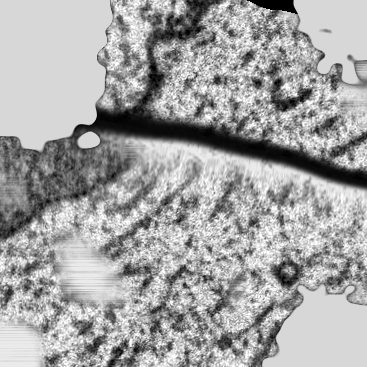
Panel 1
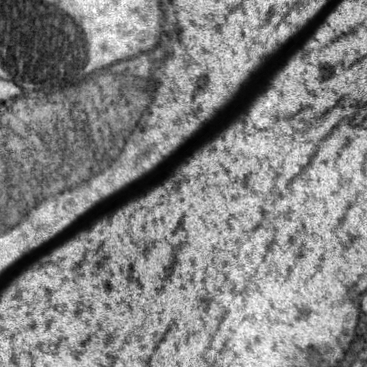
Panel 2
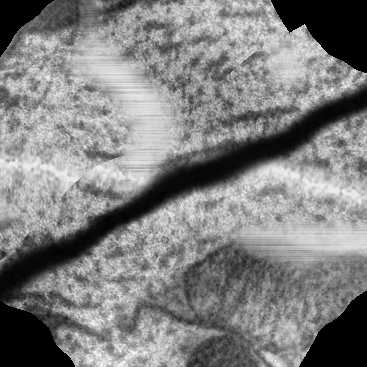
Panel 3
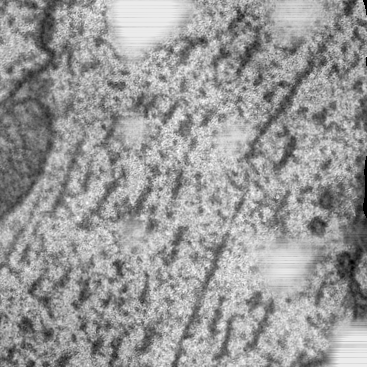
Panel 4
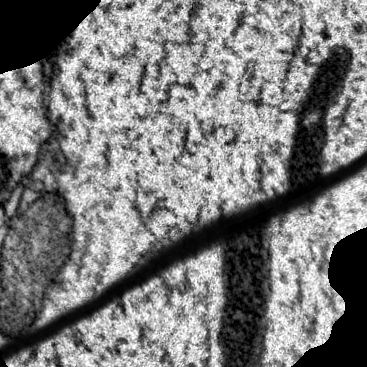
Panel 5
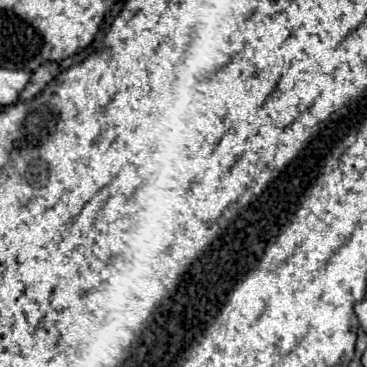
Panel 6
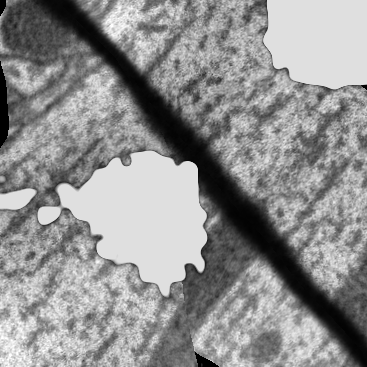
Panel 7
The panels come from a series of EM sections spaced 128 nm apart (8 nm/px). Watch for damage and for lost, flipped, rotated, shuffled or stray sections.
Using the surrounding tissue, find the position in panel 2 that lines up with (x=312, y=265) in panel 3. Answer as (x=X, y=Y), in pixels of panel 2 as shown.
(x=40, y=183)

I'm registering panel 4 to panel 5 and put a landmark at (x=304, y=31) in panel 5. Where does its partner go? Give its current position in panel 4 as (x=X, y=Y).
(x=286, y=40)

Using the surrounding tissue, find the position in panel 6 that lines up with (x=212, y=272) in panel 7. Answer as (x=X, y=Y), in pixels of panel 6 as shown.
(x=211, y=283)

